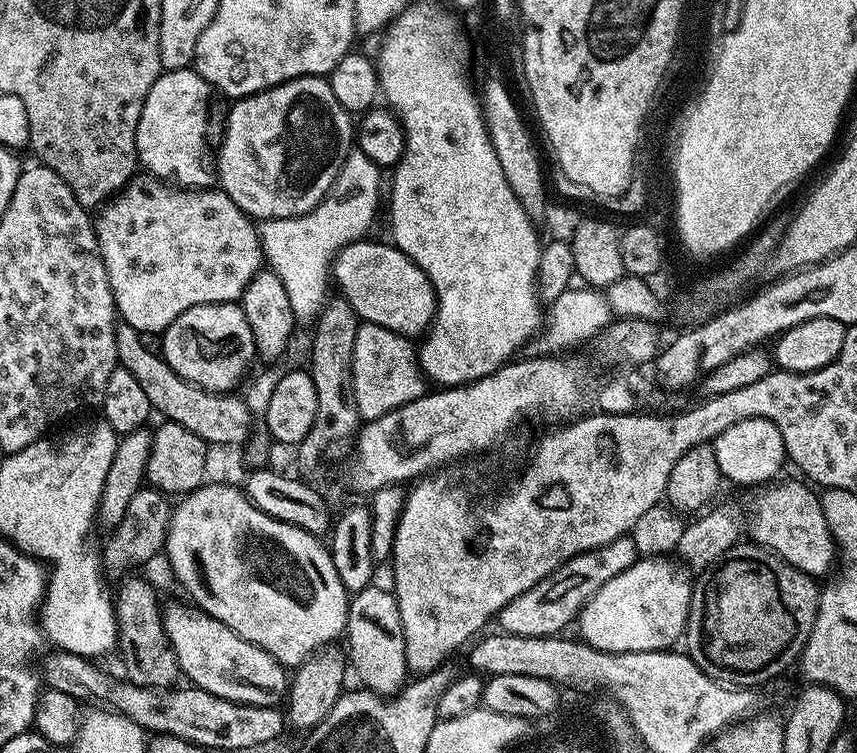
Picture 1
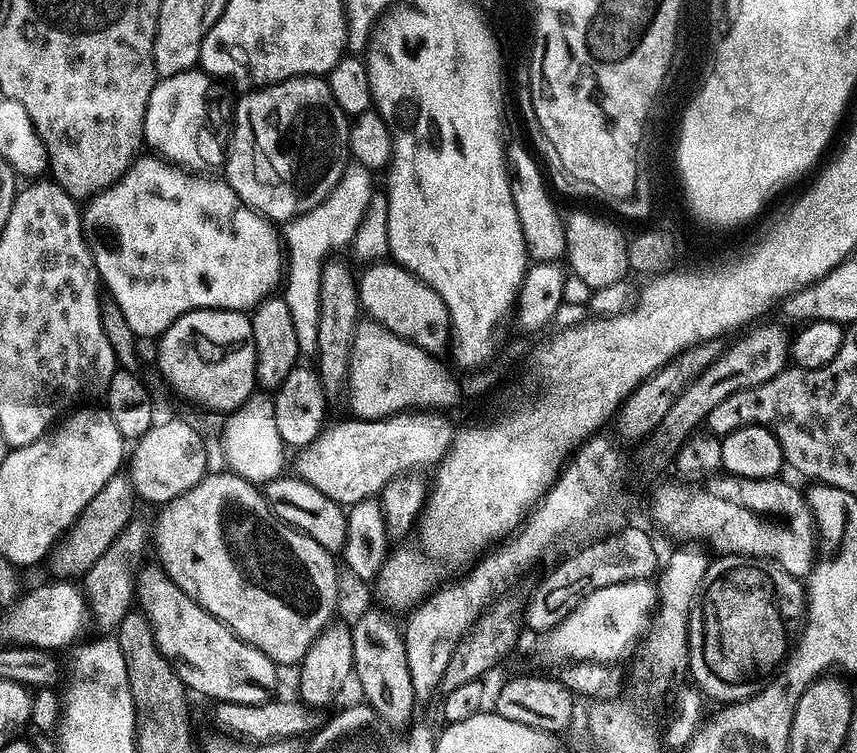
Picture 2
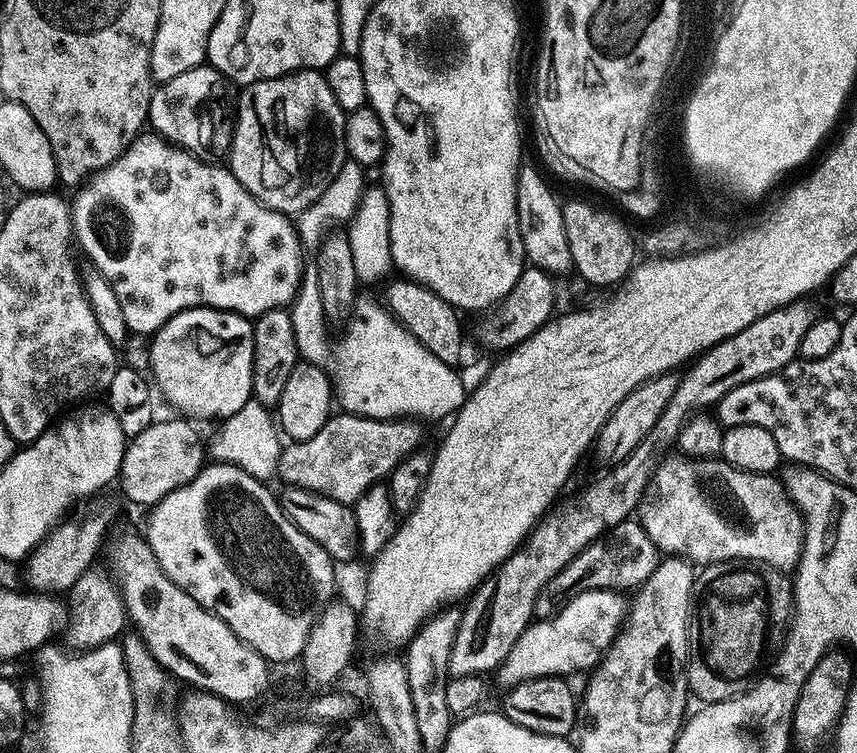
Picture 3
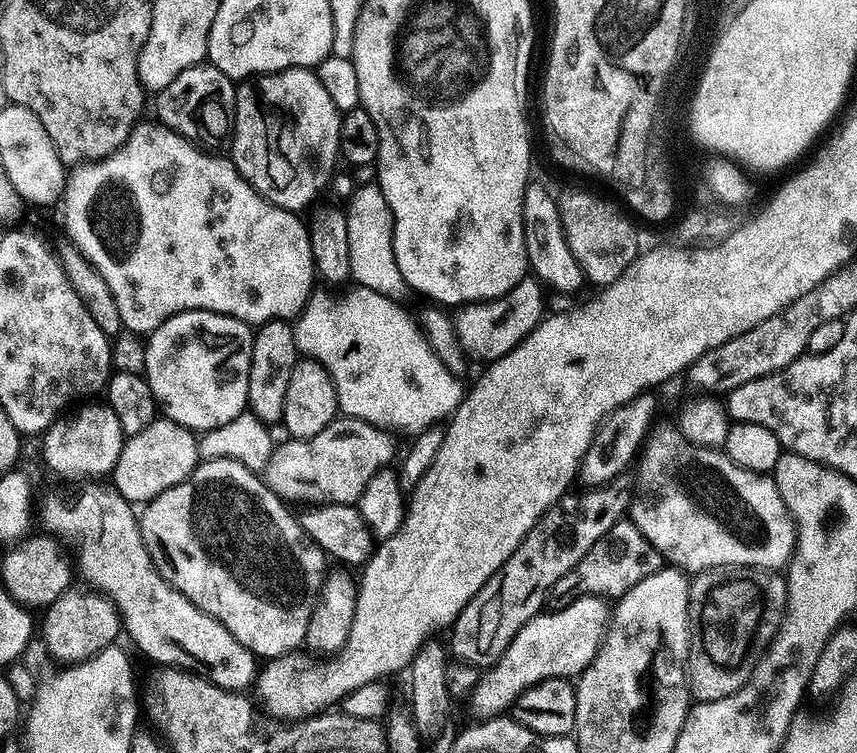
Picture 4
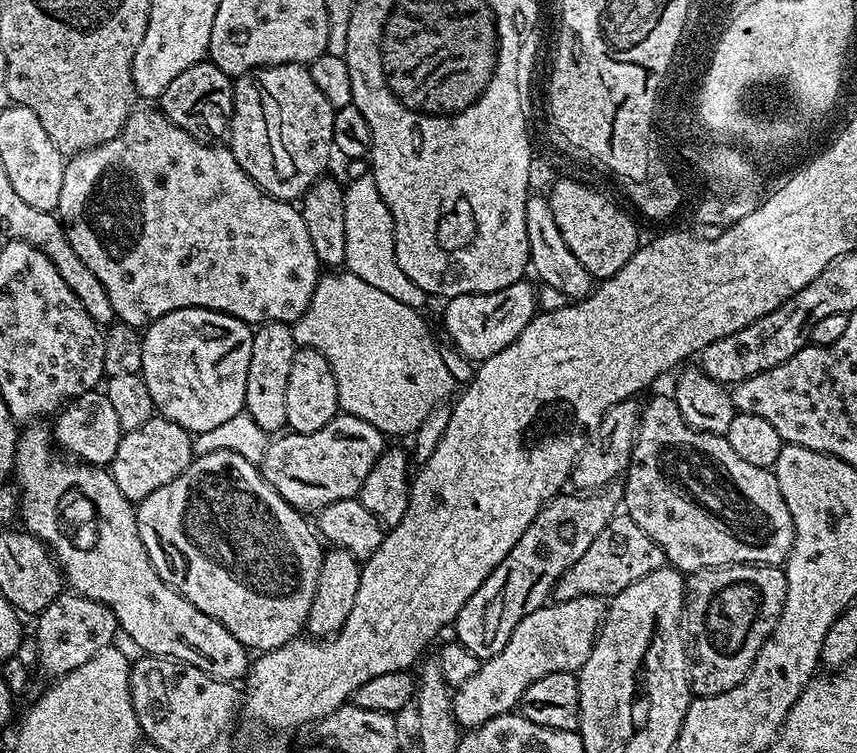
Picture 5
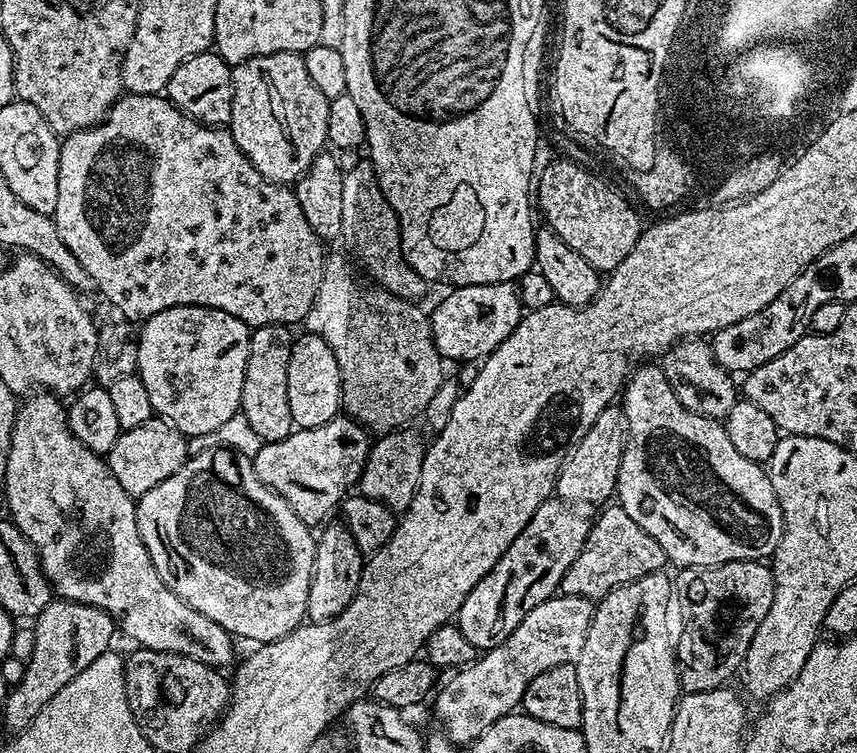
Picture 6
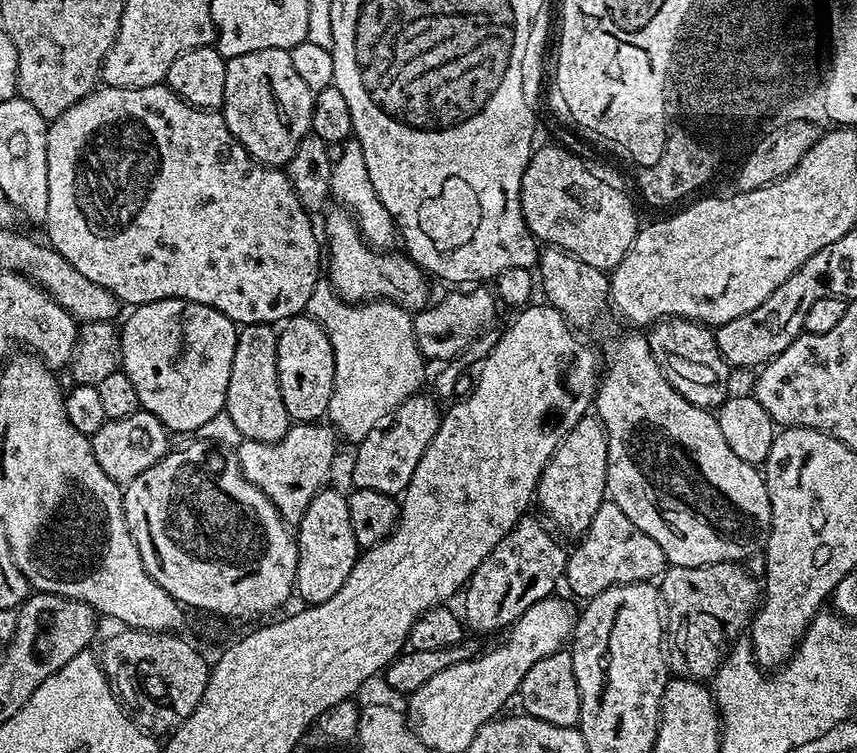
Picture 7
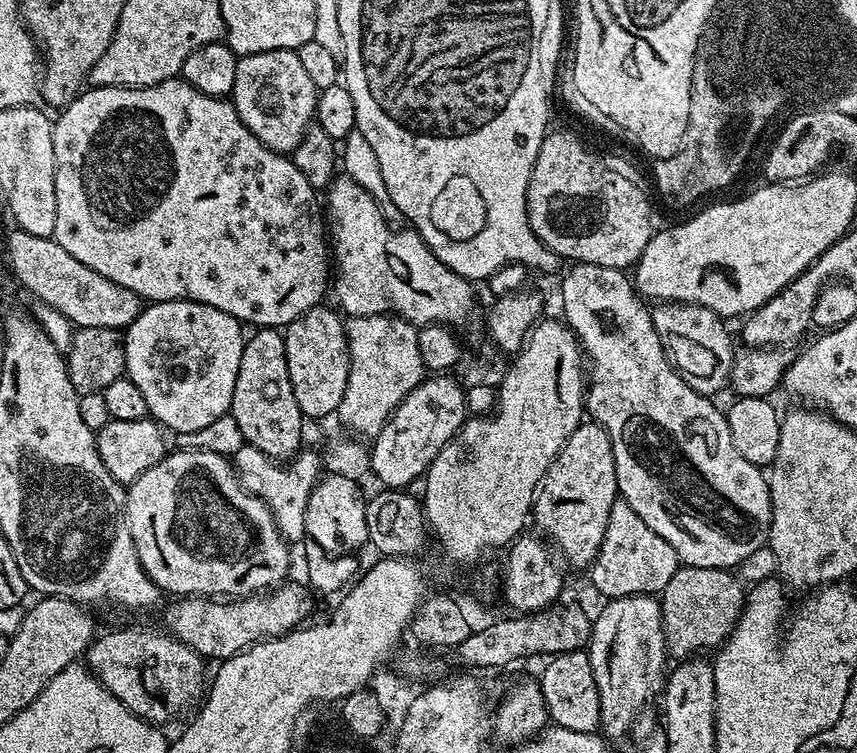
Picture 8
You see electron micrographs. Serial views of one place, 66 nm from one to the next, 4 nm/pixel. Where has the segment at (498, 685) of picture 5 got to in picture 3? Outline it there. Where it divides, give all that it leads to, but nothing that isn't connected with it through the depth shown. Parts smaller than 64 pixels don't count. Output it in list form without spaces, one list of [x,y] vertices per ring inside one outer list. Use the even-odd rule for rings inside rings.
[[[613,589],[583,592],[559,609],[553,620],[537,619],[529,624],[514,650],[510,650],[500,664],[498,677],[504,683],[503,687],[515,688],[524,680],[537,680],[543,676],[568,678],[571,672],[595,669],[622,630],[628,606],[621,596]]]

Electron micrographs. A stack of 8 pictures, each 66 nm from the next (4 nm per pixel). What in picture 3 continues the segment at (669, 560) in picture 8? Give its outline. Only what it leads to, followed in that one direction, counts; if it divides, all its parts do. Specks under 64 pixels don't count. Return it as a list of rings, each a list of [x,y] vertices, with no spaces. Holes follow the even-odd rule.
[[[629,518],[613,526],[613,528],[608,529],[599,539],[586,545],[562,571],[542,589],[540,592],[540,600],[543,601],[543,603],[548,603],[549,606],[552,607],[552,610],[559,610],[563,608],[564,605],[570,603],[578,594],[582,594],[583,592],[593,592],[599,588],[613,590],[633,588],[633,590],[636,590],[647,582],[650,578],[650,574],[654,574],[657,563],[658,549],[656,543],[648,537],[639,519]]]

